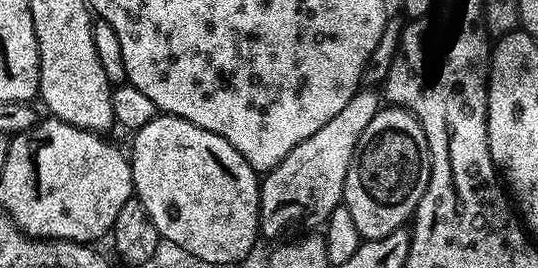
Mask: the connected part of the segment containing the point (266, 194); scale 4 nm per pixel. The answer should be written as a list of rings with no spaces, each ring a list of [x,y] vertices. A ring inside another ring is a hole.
[[[369,87],[353,94],[353,98],[315,135],[303,139],[274,169],[268,170],[260,178],[261,186],[261,227],[260,236],[281,237],[288,229],[313,231],[324,226],[331,211],[342,204],[347,179],[347,167],[353,158],[359,135],[363,135],[367,123],[375,119],[378,109],[382,108],[380,96],[373,94]]]

